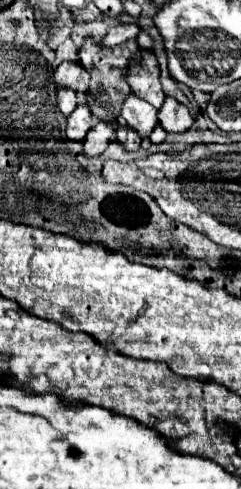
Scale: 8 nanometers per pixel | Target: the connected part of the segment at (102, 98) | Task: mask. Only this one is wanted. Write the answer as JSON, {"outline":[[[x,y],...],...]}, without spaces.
{"outline":[[[84,38],[82,48],[80,48],[80,64],[92,74],[92,86],[90,86],[90,98],[88,98],[88,106],[92,110],[92,114],[104,122],[116,120],[116,116],[120,114],[120,104],[124,102],[126,94],[130,94],[130,86],[124,80],[124,72],[128,68],[128,64],[132,60],[140,60],[140,48],[138,44],[132,40],[120,46],[108,48],[100,42],[94,42],[94,38]]]}

